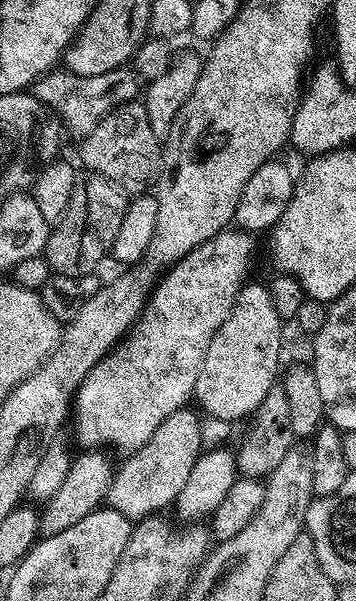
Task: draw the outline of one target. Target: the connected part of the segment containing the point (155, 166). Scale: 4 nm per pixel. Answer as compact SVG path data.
M142 101L126 102L110 110L97 124L97 128L93 128L93 132L89 132L89 136L82 139L81 146L86 169L92 174L105 176L128 195L138 196L144 193L150 187L147 185L150 182L152 185L158 179L161 169L161 140L153 136L153 127L149 124L149 112L145 112Z

